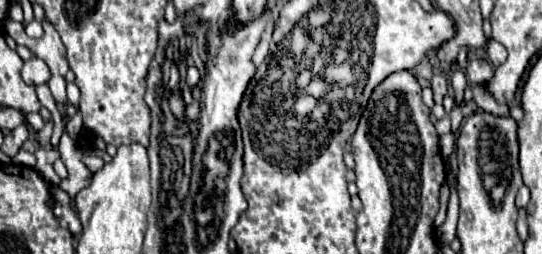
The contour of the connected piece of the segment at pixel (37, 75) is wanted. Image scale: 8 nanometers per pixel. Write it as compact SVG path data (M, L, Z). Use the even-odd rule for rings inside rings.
M32 56L30 60L24 62L22 80L24 80L26 84L38 86L38 84L42 84L42 82L48 82L48 78L50 78L50 70L48 70L48 66L46 66L44 60Z

